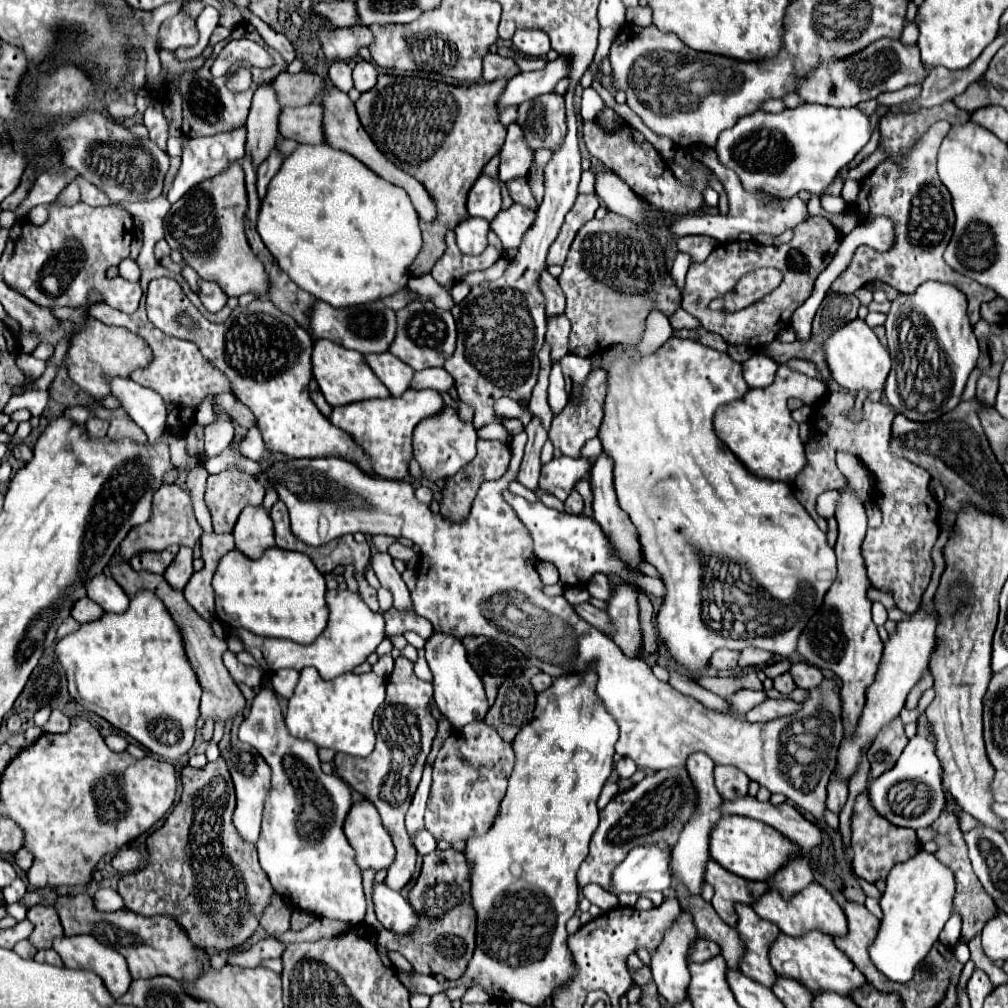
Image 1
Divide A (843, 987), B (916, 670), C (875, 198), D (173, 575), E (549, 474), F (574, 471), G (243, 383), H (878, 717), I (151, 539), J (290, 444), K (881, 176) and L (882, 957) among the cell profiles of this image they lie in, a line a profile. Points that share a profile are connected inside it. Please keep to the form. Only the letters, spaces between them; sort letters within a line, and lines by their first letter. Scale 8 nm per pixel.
A
B H
C K
D
E F
G J
I
L

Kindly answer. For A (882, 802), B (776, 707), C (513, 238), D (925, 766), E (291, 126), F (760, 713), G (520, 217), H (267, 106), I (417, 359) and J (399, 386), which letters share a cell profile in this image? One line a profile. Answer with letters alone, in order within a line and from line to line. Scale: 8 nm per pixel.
A D
B F
C G
E
H
I
J

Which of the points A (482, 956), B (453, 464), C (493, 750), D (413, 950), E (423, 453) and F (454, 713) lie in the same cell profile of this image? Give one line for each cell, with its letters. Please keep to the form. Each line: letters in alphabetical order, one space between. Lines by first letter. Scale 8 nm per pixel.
A
B E
C
D
F

